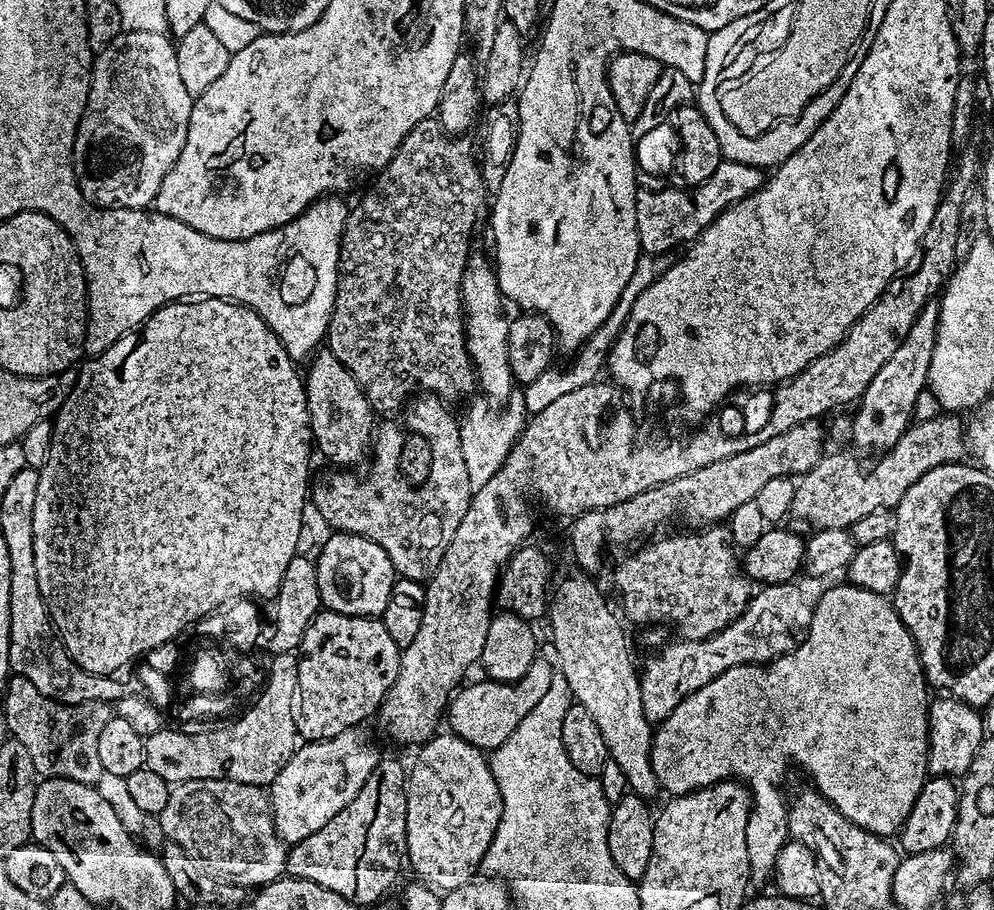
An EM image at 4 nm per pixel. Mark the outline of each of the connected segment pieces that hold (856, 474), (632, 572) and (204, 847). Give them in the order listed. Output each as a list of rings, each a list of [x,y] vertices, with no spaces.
[[[956,414],[939,415],[921,424],[913,423],[893,448],[873,459],[876,460],[873,464],[863,464],[859,455],[851,456],[848,452],[829,451],[821,456],[813,468],[796,480],[794,502],[790,502],[788,511],[790,520],[793,520],[791,523],[815,531],[851,529],[852,524],[874,515],[879,508],[895,509],[902,494],[906,494],[926,470],[963,461],[964,450],[966,454],[965,421],[960,421],[961,417]]]
[[[719,523],[711,528],[677,532],[680,532],[677,536],[664,534],[637,547],[633,556],[626,557],[617,566],[612,580],[624,603],[623,615],[628,615],[634,623],[643,626],[673,624],[680,631],[677,632],[679,639],[705,640],[723,630],[720,624],[730,627],[747,611],[754,595],[754,584],[738,563],[731,527]]]
[[[191,780],[177,784],[158,819],[171,843],[182,846],[201,861],[216,860],[215,871],[221,881],[256,890],[285,875],[289,845],[276,833],[269,793],[259,784],[233,780]]]

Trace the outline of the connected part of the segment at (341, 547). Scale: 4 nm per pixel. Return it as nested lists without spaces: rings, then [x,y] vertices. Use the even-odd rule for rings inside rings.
[[[332,532],[319,545],[315,562],[318,594],[327,611],[340,612],[343,616],[383,617],[398,577],[396,567],[378,542],[364,536],[352,536],[349,532]]]

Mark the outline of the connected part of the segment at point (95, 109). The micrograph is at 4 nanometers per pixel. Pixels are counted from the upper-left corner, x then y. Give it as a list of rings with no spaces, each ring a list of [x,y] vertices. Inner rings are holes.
[[[123,31],[98,53],[90,69],[88,100],[72,140],[72,169],[89,205],[144,210],[155,201],[162,178],[178,162],[178,154],[185,152],[193,99],[178,74],[176,45],[165,33]]]

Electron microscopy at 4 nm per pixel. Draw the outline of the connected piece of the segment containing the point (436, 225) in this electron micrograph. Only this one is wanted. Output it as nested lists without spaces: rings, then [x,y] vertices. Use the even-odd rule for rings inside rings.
[[[435,115],[427,116],[422,122],[418,122],[418,126],[414,126],[414,130],[410,130],[410,134],[402,138],[394,158],[390,158],[390,162],[386,162],[386,166],[375,173],[376,181],[373,182],[372,189],[356,205],[351,205],[348,221],[343,224],[340,265],[336,271],[336,297],[332,307],[332,321],[328,324],[326,346],[354,376],[373,409],[380,414],[396,411],[399,413],[413,394],[431,394],[453,402],[452,400],[458,399],[459,396],[471,397],[478,388],[476,368],[468,353],[468,339],[464,336],[464,300],[460,297],[460,287],[464,267],[470,255],[468,236],[475,234],[476,227],[483,220],[485,223],[490,212],[490,194],[482,182],[477,149],[467,148],[468,138],[464,134],[452,135],[447,132]]]

